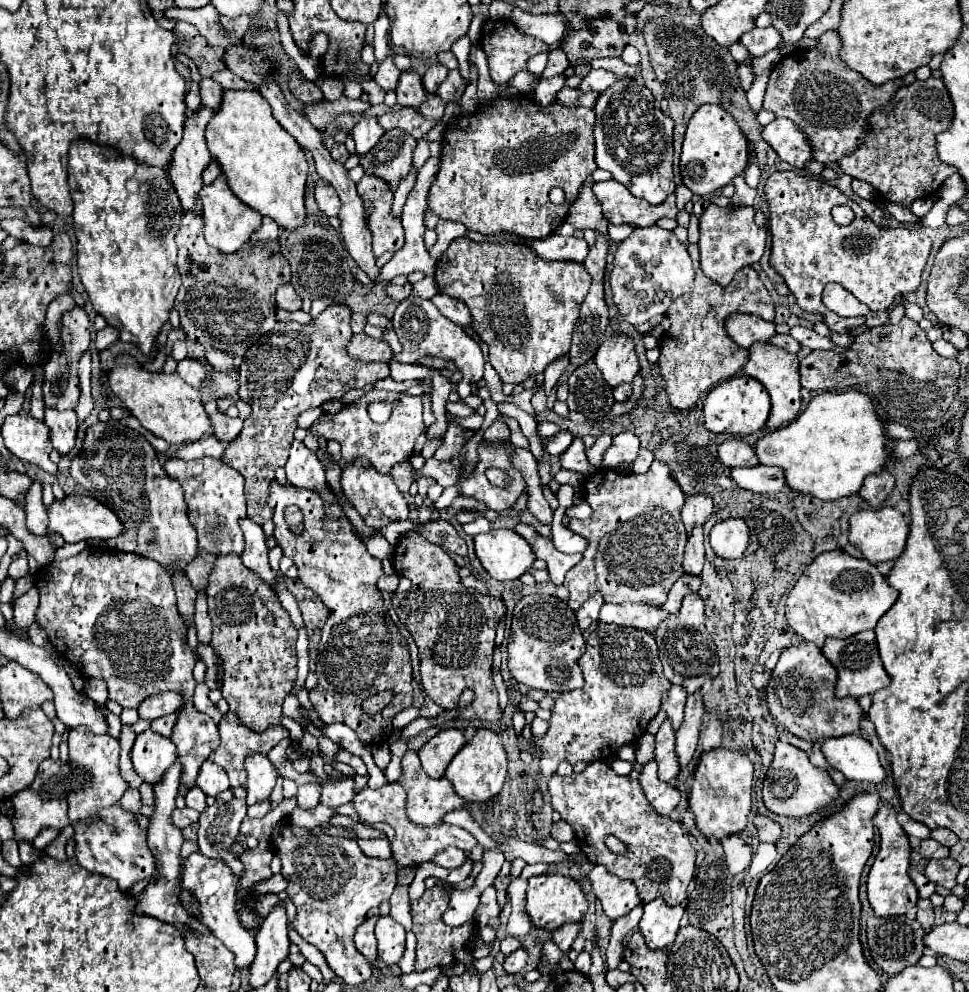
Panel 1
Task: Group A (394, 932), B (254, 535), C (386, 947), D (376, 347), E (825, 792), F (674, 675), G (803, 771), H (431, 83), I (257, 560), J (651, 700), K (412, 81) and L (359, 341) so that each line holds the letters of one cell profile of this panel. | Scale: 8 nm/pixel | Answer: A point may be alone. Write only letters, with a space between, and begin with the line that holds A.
A C
B I
D L
E G
F
H
J
K

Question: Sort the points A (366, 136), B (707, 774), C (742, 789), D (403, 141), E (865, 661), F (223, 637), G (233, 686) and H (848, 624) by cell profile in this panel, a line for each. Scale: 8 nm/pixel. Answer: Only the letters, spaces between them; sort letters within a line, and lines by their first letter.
A
B C
D
E
F G
H

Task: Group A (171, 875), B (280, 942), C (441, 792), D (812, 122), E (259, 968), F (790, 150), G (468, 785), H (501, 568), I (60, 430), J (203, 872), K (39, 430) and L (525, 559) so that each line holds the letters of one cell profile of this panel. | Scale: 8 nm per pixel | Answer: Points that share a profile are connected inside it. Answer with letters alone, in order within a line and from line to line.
A
B E
C
D
F
G
H L
I
J
K

